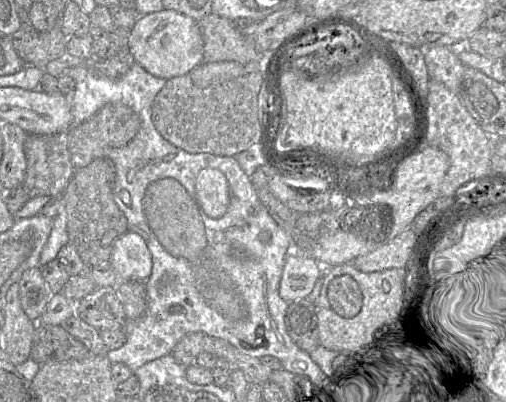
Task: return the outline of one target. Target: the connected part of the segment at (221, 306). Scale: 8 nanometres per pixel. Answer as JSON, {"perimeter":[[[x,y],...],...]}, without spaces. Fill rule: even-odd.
{"perimeter":[[[136,62],[133,63],[133,65],[123,76],[117,79],[110,79],[107,77],[96,75],[91,71],[89,65],[78,65],[69,69],[68,71],[64,71],[63,75],[70,76],[76,82],[74,95],[72,97],[67,97],[71,103],[73,125],[79,125],[80,123],[97,113],[104,105],[113,102],[120,102],[132,108],[138,114],[141,122],[139,132],[135,136],[135,138],[127,145],[111,150],[107,154],[107,158],[110,158],[114,162],[116,168],[116,180],[113,192],[114,200],[118,205],[119,209],[125,214],[128,220],[129,232],[139,234],[145,240],[152,254],[153,267],[151,275],[145,281],[147,292],[146,311],[139,319],[134,321],[128,321],[126,325],[126,342],[124,343],[124,345],[118,349],[108,351],[105,354],[110,360],[110,362],[112,364],[126,364],[133,371],[135,371],[149,361],[171,354],[173,348],[184,336],[194,332],[202,332],[210,336],[223,338],[246,354],[247,348],[250,348],[250,346],[252,346],[252,343],[254,343],[254,345],[258,345],[258,347],[261,347],[264,346],[266,342],[268,342],[270,355],[275,355],[275,357],[280,360],[283,369],[295,374],[308,375],[320,386],[322,386],[322,384],[335,386],[335,382],[341,381],[328,373],[320,364],[313,361],[310,353],[301,349],[286,330],[285,316],[289,303],[281,298],[279,294],[279,286],[285,260],[286,257],[293,251],[293,244],[290,235],[277,224],[277,222],[272,218],[265,206],[259,200],[257,190],[252,184],[251,177],[243,171],[236,157],[218,156],[209,153],[194,154],[186,152],[185,150],[175,147],[166,139],[164,139],[155,128],[152,121],[152,105],[155,97],[165,87],[167,80],[152,76]],[[206,168],[215,168],[220,170],[225,174],[229,182],[230,204],[226,214],[218,219],[209,217],[202,210],[196,195],[196,179],[198,177],[198,174]]]}

